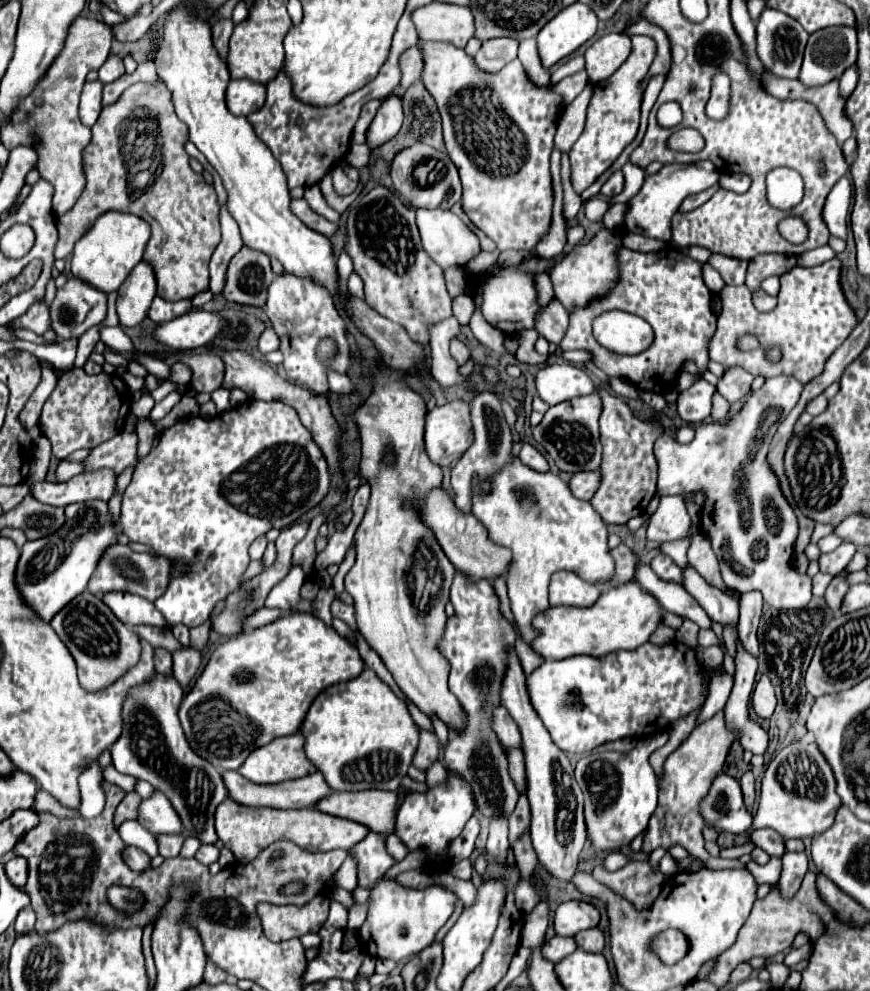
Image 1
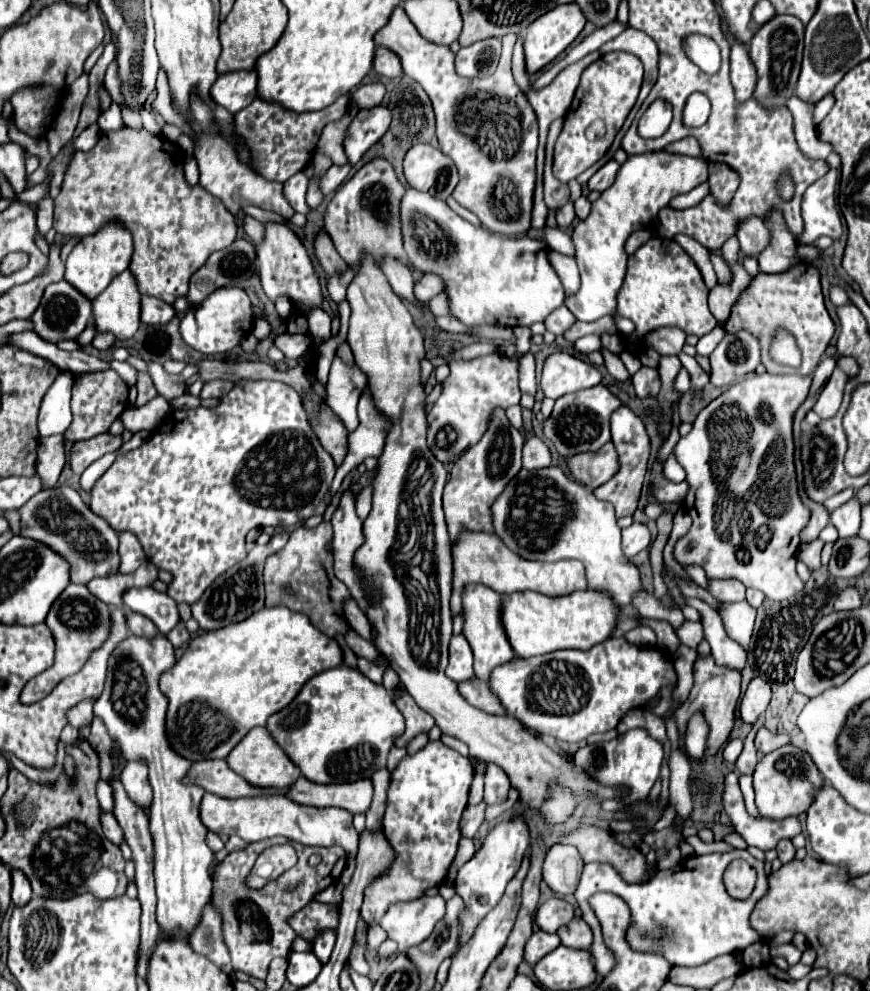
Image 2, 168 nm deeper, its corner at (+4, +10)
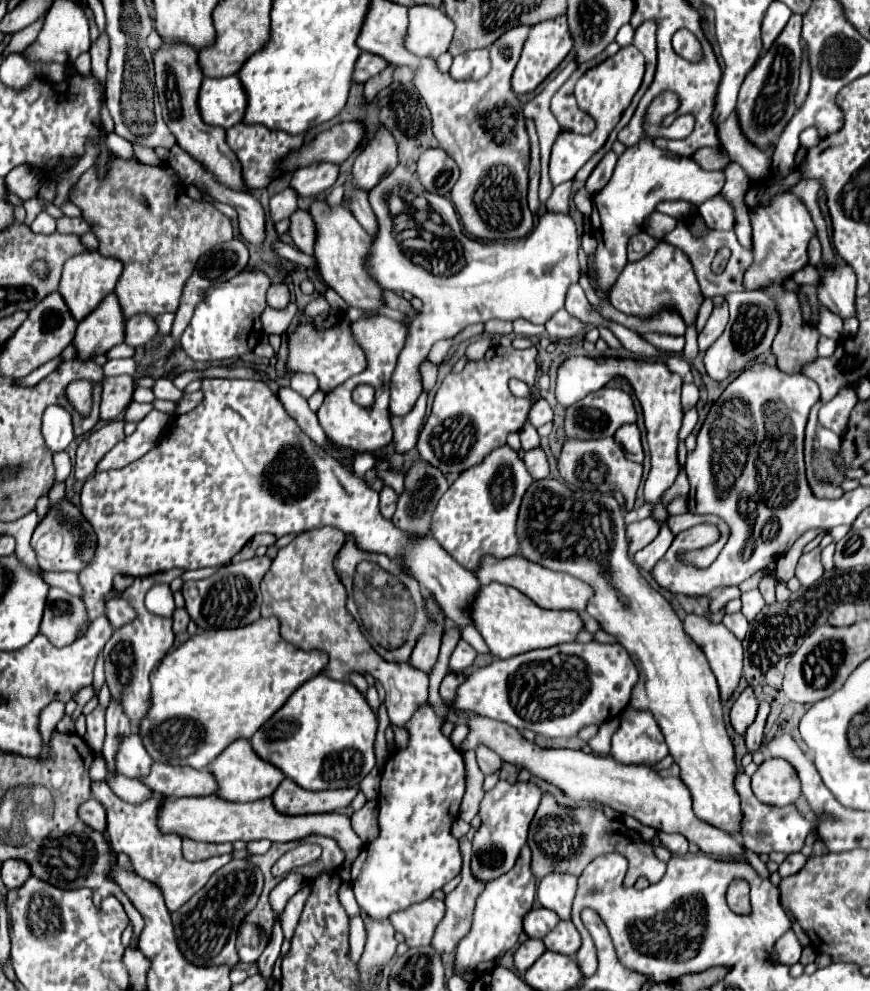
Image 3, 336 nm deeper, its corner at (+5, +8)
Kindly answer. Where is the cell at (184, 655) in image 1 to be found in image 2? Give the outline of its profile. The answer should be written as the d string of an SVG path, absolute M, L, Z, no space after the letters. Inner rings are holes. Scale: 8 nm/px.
M179 622L179 624L167 634L167 640L169 640L175 648L181 648L183 644L187 644L187 642L189 642L189 632L187 632L185 624Z

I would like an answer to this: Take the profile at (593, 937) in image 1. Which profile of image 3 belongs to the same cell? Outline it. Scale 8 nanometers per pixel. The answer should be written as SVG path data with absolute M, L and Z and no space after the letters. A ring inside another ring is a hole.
M568 920L568 922L560 922L552 932L548 932L544 936L544 946L546 950L550 952L560 952L560 954L566 954L566 956L574 956L582 944L580 940L580 934L578 930L574 928L574 924Z

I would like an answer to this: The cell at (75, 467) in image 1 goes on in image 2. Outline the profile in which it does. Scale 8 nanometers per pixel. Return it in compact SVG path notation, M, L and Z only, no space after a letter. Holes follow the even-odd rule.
M107 432L83 442L75 442L69 452L69 466L75 474L81 474L95 460L99 460L107 452L117 452L119 448L121 448L121 436L111 436Z

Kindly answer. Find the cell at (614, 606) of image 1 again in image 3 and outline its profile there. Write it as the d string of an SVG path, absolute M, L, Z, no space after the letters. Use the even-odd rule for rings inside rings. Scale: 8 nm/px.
M502 584L480 586L478 596L474 596L470 602L470 622L482 634L492 656L496 658L510 658L518 656L520 652L574 642L582 630L582 618L576 612L544 610L540 606L534 606L534 602L522 592Z

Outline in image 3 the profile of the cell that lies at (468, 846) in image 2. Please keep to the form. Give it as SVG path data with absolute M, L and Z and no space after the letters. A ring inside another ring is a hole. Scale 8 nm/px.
M464 836L460 838L460 852L464 858L462 864L462 882L446 894L446 916L442 924L438 924L434 938L432 938L432 948L438 950L440 954L452 952L458 942L468 934L470 922L472 922L472 912L476 906L476 898L482 892L484 884L480 880L474 880L474 874L470 872L470 856L472 856L472 844Z

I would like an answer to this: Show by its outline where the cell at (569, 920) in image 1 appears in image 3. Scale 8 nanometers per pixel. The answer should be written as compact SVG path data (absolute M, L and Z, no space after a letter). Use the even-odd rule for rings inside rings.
M546 908L530 910L522 920L524 932L528 934L528 938L544 938L558 922L560 922L560 918L554 916L554 912L546 910Z

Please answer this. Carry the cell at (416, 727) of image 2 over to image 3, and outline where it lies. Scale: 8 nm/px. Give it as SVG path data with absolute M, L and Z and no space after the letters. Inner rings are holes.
M318 528L298 534L286 548L278 550L260 590L264 596L262 616L276 616L280 620L280 634L286 642L300 650L320 650L328 654L324 676L334 680L348 680L352 672L370 674L386 690L386 708L390 722L404 726L422 702L428 700L428 674L418 672L408 662L386 662L374 652L356 620L346 610L346 588L342 586L332 562L346 542L346 534L336 528Z

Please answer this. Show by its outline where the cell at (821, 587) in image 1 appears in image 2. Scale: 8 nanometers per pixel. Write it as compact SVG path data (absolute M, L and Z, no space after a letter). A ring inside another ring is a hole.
M819 538L813 540L813 542L809 542L809 544L801 544L797 558L799 558L801 562L805 562L811 572L813 572L813 570L819 570L819 568L821 568L821 560L819 560L821 548L823 548L823 542L821 542Z

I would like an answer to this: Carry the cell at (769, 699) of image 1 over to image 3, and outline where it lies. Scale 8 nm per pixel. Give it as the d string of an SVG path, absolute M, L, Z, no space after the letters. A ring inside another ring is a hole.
M746 688L746 690L738 696L738 700L732 704L732 710L730 710L732 728L734 728L738 734L744 734L746 728L754 722L756 710L758 710L758 700L754 698L754 690L752 690L752 688Z

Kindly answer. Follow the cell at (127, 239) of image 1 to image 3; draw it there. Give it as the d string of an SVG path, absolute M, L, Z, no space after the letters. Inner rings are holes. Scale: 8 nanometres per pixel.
M98 250L84 252L82 256L74 256L64 264L58 294L62 296L64 304L70 308L76 322L84 320L116 286L122 272L122 264L112 258L104 258L98 254Z

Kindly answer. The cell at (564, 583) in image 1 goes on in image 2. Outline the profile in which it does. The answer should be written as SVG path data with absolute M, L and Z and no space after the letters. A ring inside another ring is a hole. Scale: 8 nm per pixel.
M463 534L455 546L451 546L453 554L453 596L451 610L453 614L461 612L461 596L465 586L469 584L485 584L499 594L513 594L523 590L541 592L547 596L563 596L573 590L587 590L585 568L579 560L559 560L559 562L531 562L509 550L497 534Z

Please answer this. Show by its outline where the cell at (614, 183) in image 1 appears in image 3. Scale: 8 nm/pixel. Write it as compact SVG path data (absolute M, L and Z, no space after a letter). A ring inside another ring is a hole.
M610 150L610 152L598 162L598 166L592 170L592 174L590 174L588 180L586 180L586 188L588 188L590 194L596 194L596 192L600 192L600 190L606 186L606 182L612 178L616 160L618 160L618 156Z

